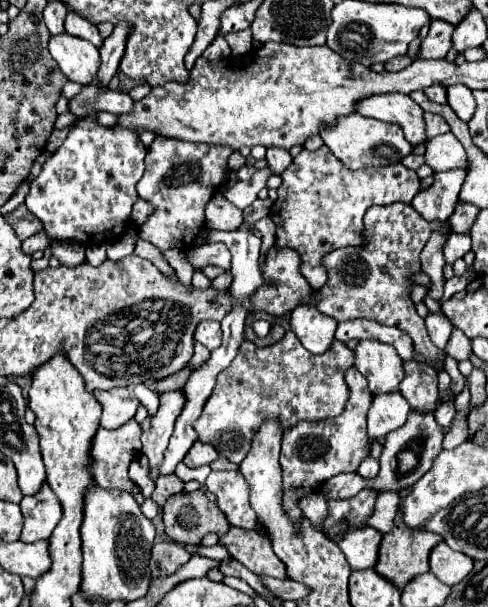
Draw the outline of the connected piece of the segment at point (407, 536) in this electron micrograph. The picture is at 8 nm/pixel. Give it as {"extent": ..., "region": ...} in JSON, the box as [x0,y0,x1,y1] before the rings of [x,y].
{"extent":[374,519,442,591],"region":[[[396,519],[396,529],[392,529],[390,533],[386,533],[384,539],[382,539],[382,543],[380,543],[380,557],[378,557],[378,563],[376,563],[374,571],[378,571],[384,579],[392,581],[394,587],[400,587],[400,591],[402,591],[408,581],[412,581],[414,577],[430,571],[430,567],[428,567],[428,555],[430,555],[432,547],[438,545],[440,541],[442,541],[440,535],[428,533],[428,531],[406,529],[404,523],[400,519]]]}

